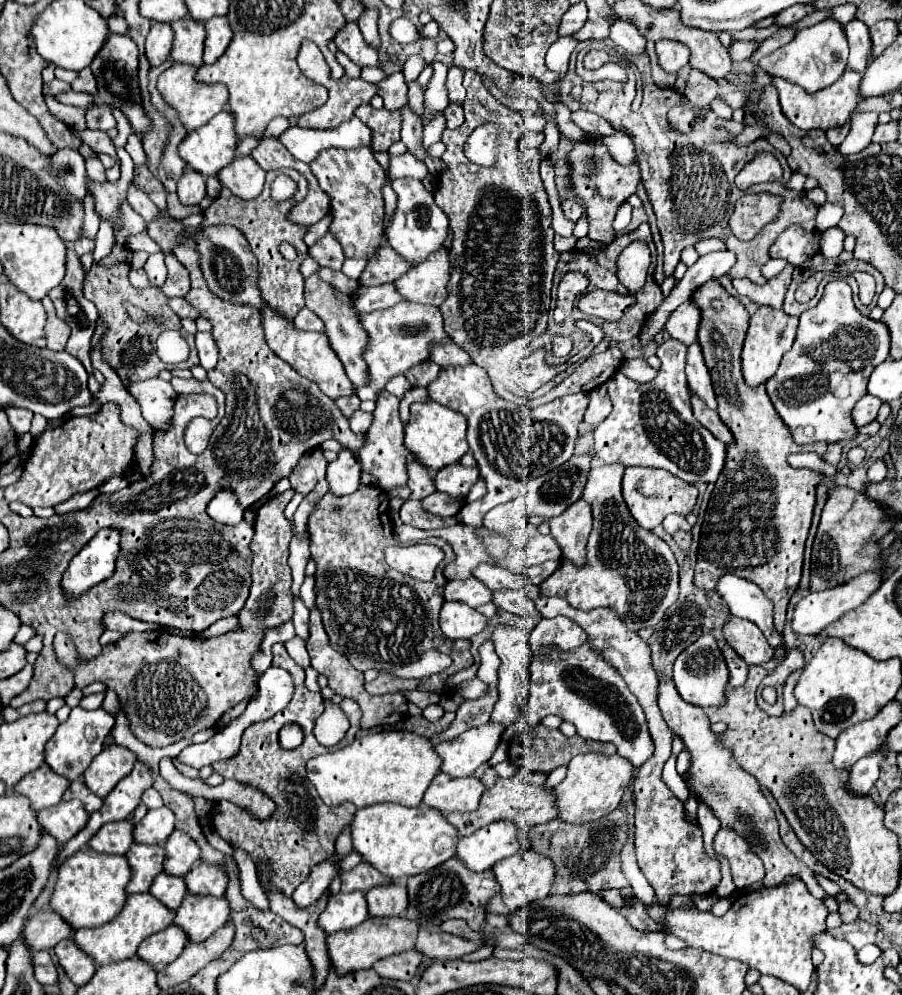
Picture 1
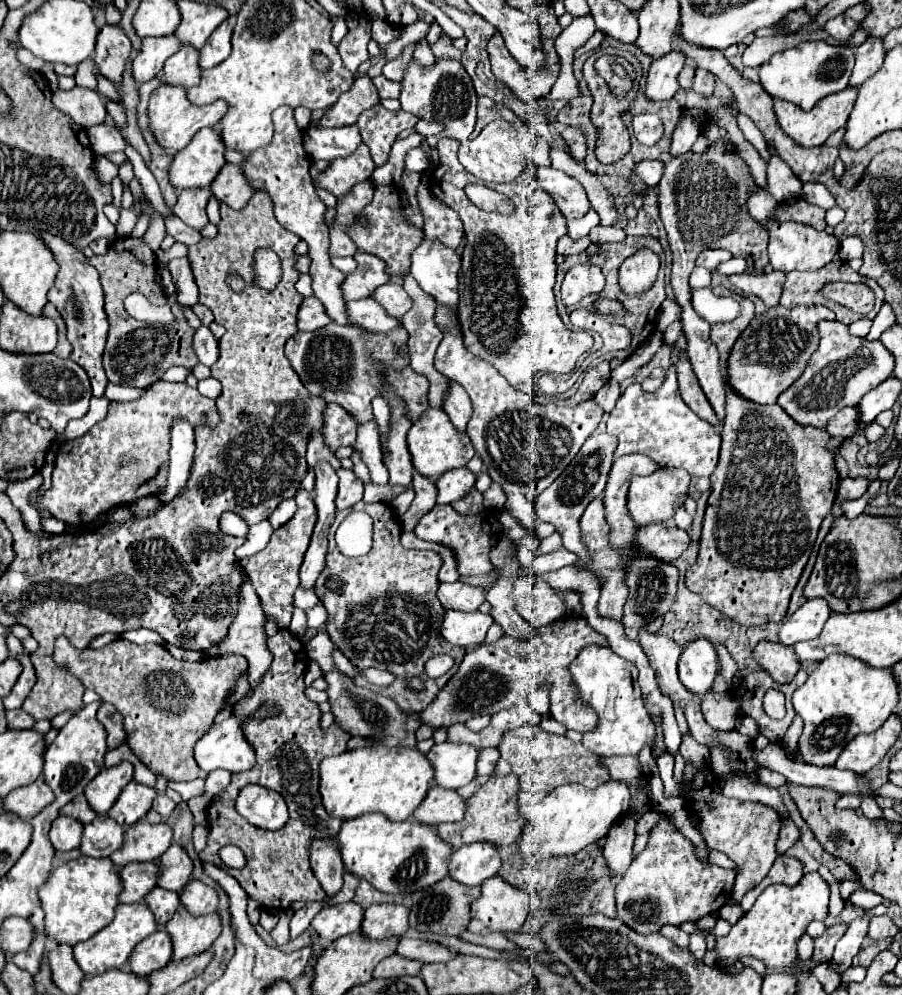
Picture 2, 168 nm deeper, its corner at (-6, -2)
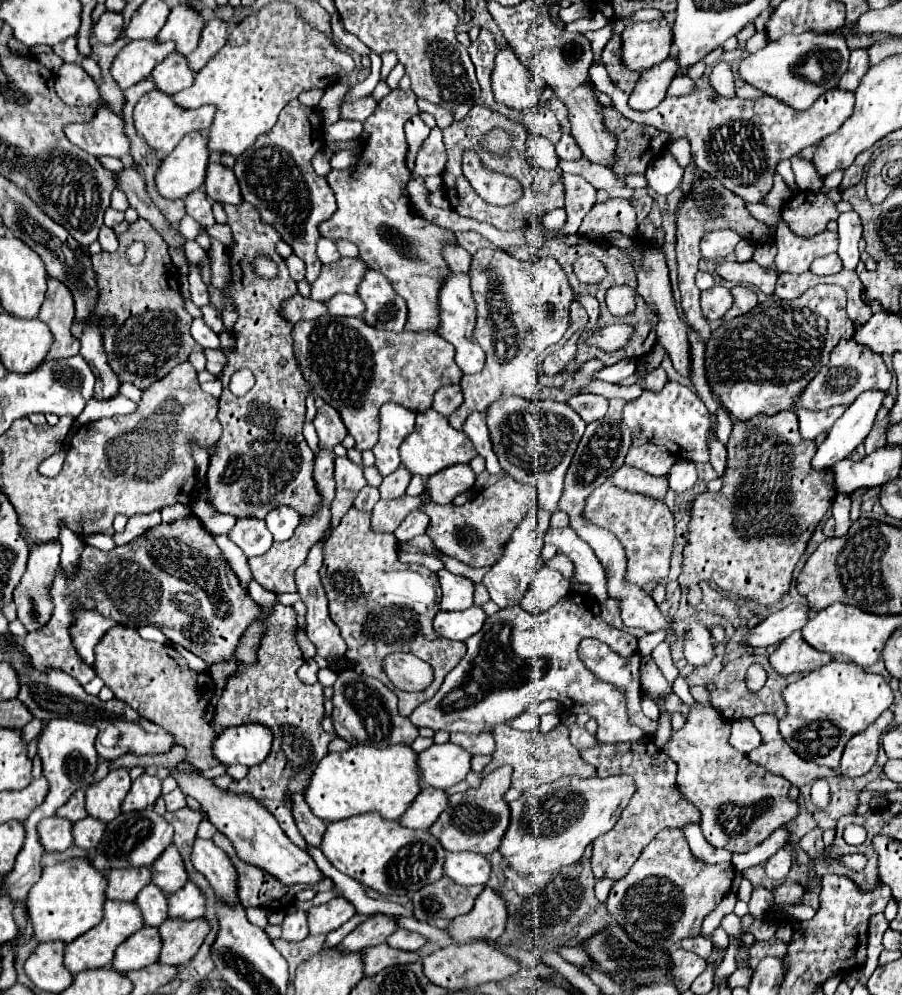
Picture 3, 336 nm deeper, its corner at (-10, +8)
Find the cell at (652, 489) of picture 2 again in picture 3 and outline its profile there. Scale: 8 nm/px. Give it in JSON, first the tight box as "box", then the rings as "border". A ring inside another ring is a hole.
{"box":[613,467,669,501],"border":[[[621,467],[613,477],[613,485],[625,489],[625,491],[635,491],[639,495],[663,501],[665,493],[669,489],[669,475],[667,479],[657,479],[645,471],[633,469],[633,467]]]}

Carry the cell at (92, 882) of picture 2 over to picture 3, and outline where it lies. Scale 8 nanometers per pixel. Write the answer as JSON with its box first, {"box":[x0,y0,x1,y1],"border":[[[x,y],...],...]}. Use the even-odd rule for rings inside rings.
{"box":[29,855,107,943],"border":[[[89,855],[73,857],[69,861],[45,867],[41,879],[29,891],[29,917],[35,927],[35,937],[41,943],[55,939],[63,939],[69,943],[87,933],[103,919],[103,903],[107,899],[105,891],[105,871],[99,871]]]}

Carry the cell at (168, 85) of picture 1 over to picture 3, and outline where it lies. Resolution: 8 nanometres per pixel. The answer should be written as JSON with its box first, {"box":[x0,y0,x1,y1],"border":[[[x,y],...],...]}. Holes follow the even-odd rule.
{"box":[133,91,217,155],"border":[[[149,91],[145,93],[139,103],[135,105],[135,111],[133,111],[133,117],[135,117],[135,127],[139,131],[139,135],[145,137],[145,141],[159,153],[167,155],[171,153],[177,143],[189,133],[189,131],[207,131],[211,127],[211,121],[213,121],[213,115],[215,115],[217,107],[215,105],[203,105],[199,109],[183,109],[179,107],[173,97],[165,95],[163,91]]]}

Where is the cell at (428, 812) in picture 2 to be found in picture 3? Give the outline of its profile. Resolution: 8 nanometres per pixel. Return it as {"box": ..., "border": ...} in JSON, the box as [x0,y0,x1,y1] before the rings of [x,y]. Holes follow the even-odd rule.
{"box":[401,787,449,829],"border":[[[425,787],[411,807],[401,815],[401,825],[413,829],[429,829],[437,817],[447,809],[449,795],[443,789]]]}

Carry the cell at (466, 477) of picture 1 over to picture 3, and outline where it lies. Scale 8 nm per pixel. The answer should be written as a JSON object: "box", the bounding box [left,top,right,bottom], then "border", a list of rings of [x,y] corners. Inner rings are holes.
{"box":[427,465,475,503],"border":[[[453,465],[437,475],[431,475],[427,489],[433,503],[451,503],[459,493],[465,493],[475,483],[475,473],[469,465]]]}

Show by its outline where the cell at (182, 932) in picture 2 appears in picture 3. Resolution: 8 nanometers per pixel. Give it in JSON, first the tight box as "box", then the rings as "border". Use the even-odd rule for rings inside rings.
{"box":[159,917,211,967],"border":[[[177,917],[167,919],[159,927],[159,933],[163,939],[159,963],[179,965],[179,967],[187,965],[199,951],[209,931],[211,931],[211,925],[203,917],[193,921],[183,921]]]}

